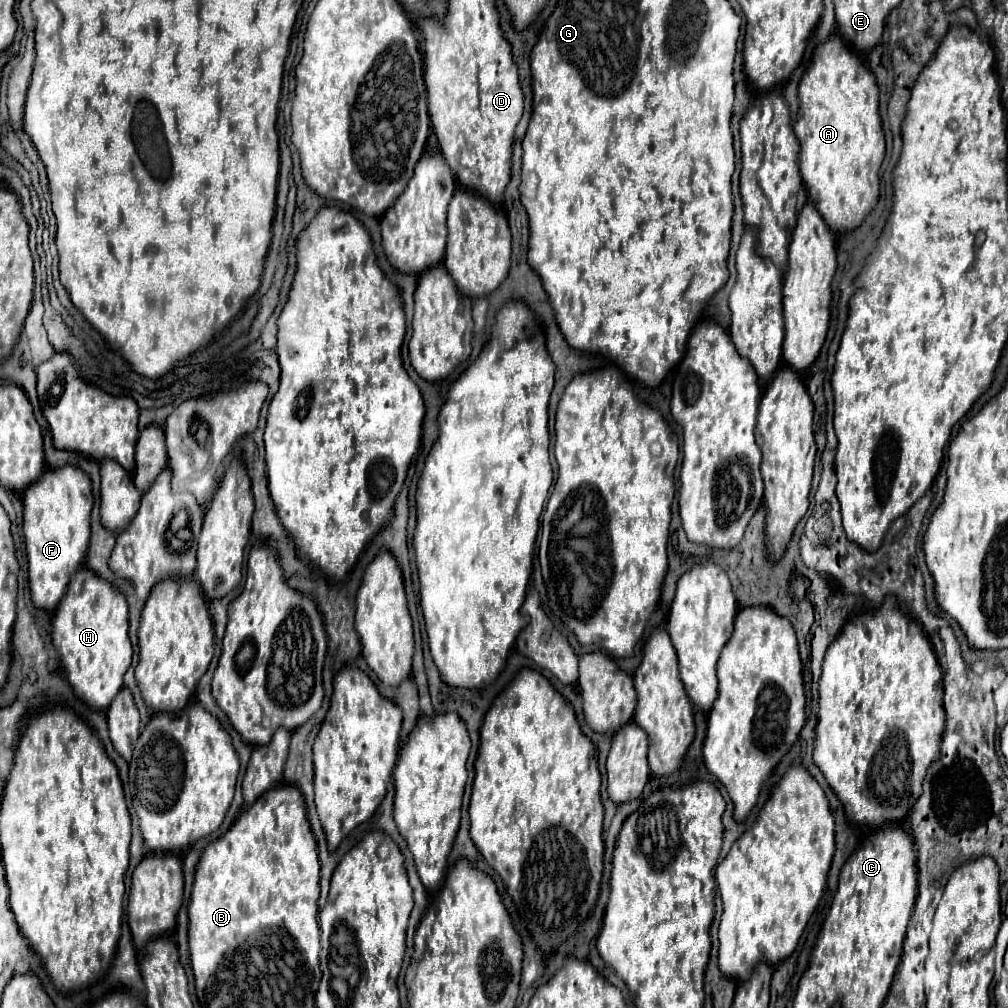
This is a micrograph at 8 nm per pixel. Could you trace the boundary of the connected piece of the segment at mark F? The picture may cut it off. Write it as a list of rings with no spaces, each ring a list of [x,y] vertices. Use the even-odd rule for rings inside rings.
[[[76,466],[46,470],[38,482],[24,490],[24,542],[28,556],[28,582],[32,600],[38,608],[54,610],[66,586],[86,558],[90,540],[90,512],[94,496],[90,476]]]

